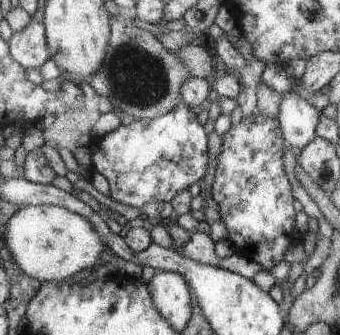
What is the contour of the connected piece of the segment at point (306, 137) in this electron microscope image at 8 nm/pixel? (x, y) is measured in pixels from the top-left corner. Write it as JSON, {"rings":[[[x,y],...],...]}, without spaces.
{"rings":[[[294,90],[284,93],[276,119],[285,146],[296,148],[298,152],[317,137],[316,128],[320,121],[320,114],[320,110],[317,110],[310,100],[297,96]]]}

